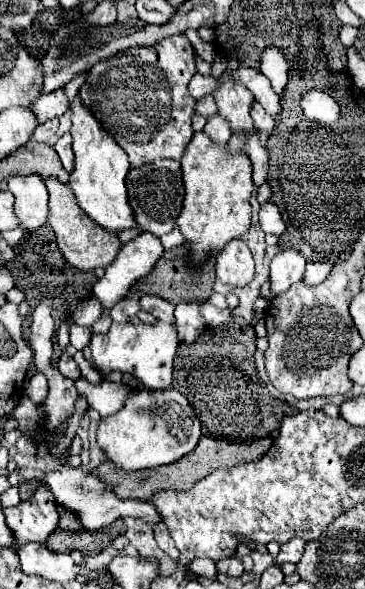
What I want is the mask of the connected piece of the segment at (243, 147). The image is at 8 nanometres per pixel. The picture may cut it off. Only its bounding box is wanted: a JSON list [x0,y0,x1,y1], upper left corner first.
[226,131,268,185]

